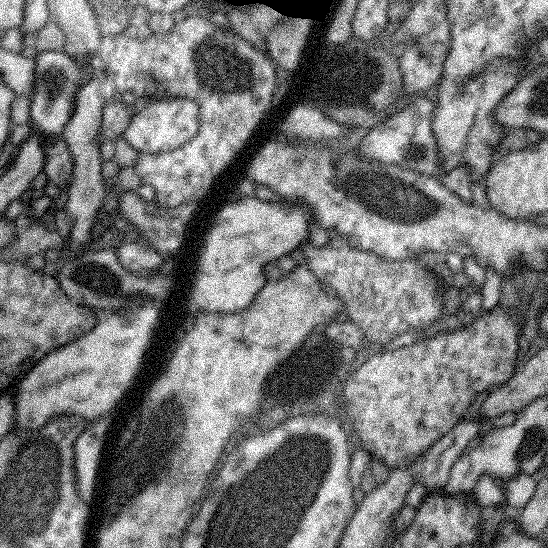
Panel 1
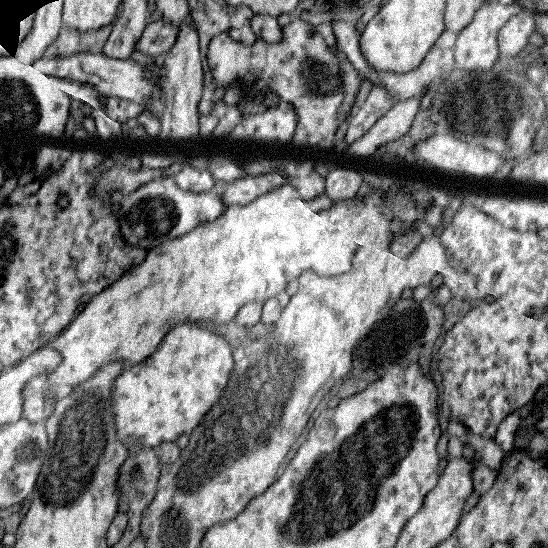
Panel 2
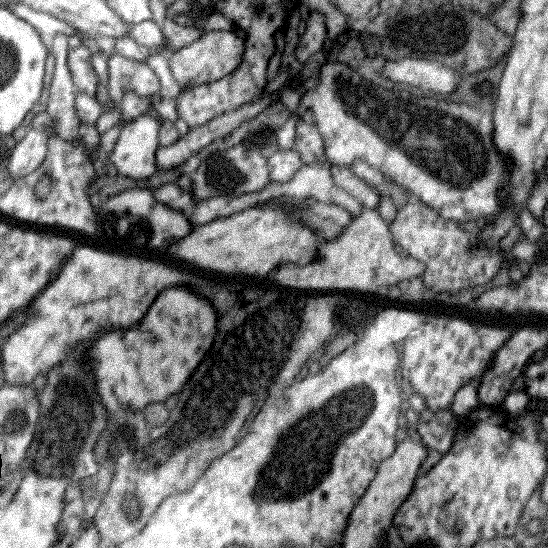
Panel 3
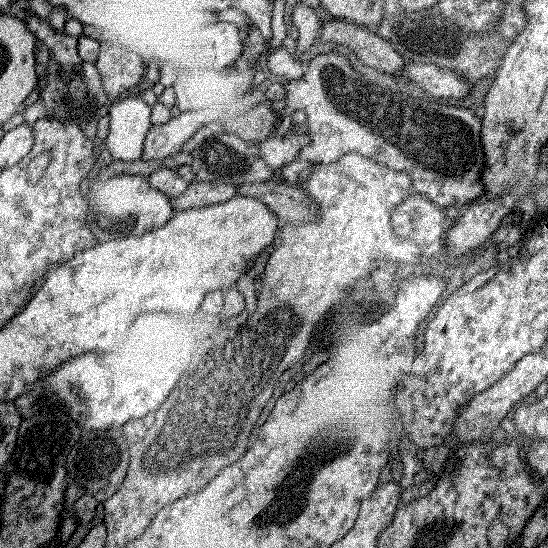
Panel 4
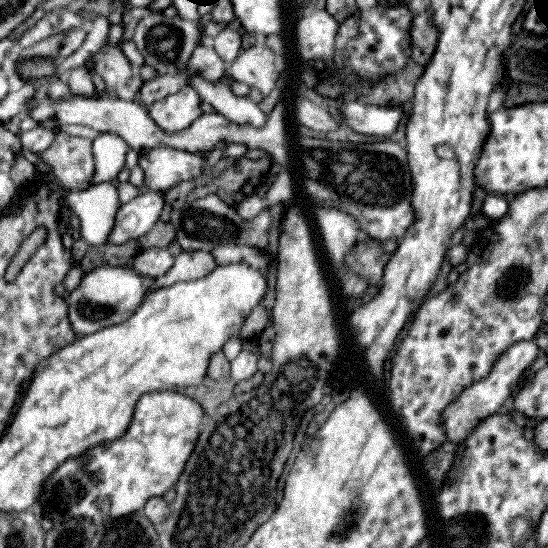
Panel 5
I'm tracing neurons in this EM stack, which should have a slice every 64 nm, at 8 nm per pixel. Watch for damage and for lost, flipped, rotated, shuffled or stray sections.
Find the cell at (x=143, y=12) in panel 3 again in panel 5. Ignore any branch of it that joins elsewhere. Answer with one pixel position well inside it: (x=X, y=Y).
(x=80, y=82)

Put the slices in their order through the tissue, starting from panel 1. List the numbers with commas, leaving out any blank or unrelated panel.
1, 2, 3, 4, 5

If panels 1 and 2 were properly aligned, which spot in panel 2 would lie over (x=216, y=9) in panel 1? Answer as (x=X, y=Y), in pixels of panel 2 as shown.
(x=316, y=14)

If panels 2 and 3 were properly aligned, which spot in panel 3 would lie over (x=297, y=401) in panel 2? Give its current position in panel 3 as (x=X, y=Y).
(x=286, y=365)

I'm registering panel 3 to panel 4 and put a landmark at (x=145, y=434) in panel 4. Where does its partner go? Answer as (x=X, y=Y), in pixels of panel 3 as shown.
(x=166, y=416)

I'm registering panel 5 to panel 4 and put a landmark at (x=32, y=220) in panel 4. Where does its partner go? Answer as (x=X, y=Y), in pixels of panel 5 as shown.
(x=15, y=324)

